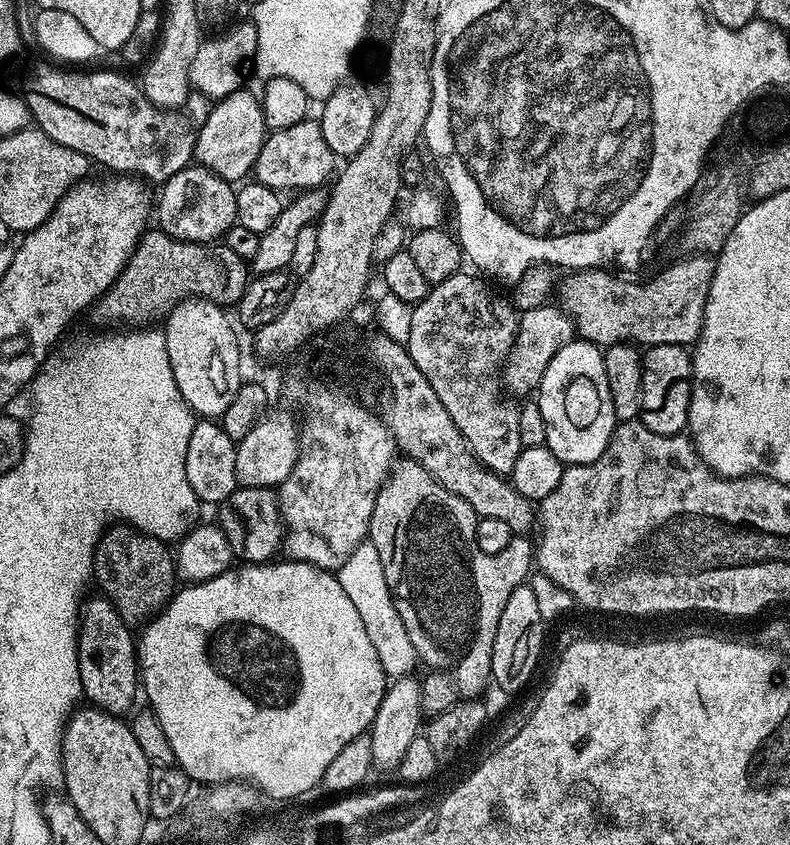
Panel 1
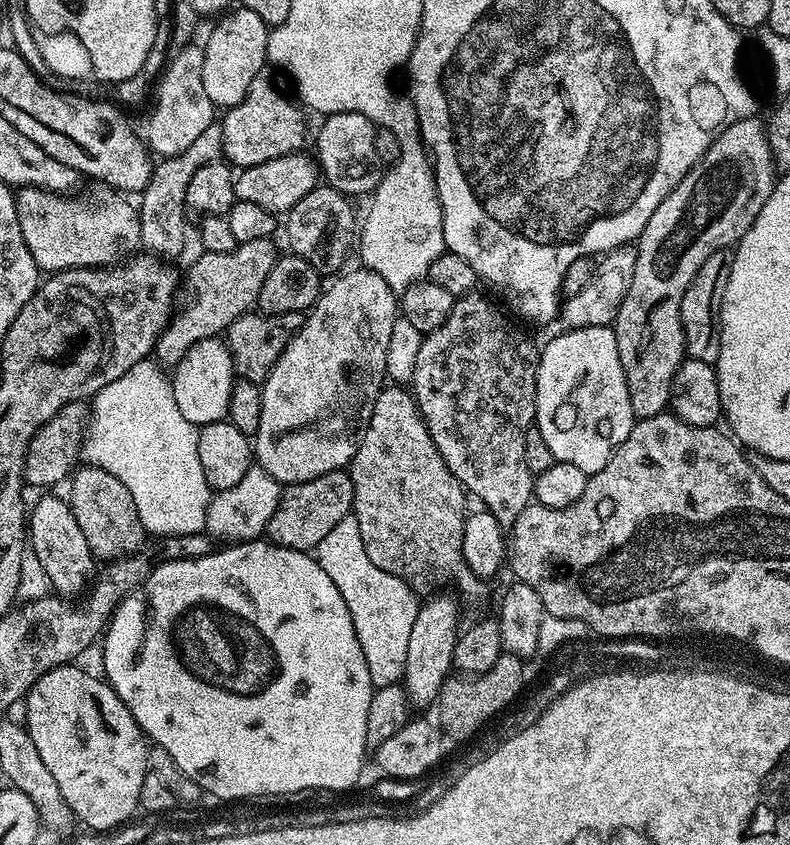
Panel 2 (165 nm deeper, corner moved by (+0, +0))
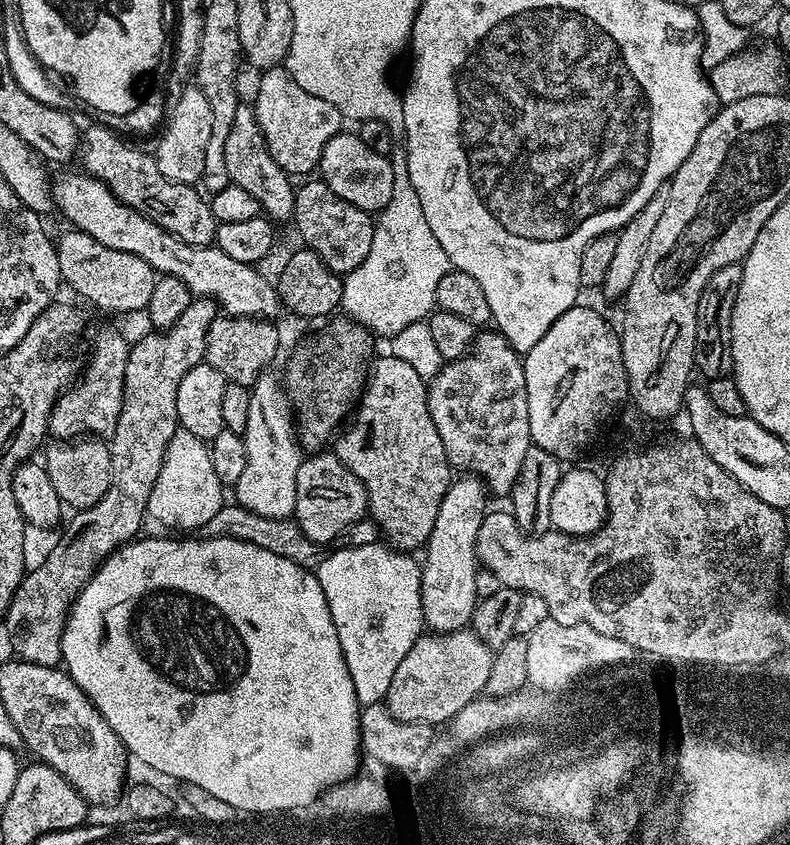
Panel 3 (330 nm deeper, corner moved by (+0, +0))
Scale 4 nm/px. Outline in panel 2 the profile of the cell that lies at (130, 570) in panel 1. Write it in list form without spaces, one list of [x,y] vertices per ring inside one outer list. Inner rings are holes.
[[[77,467],[71,473],[66,499],[72,506],[78,527],[82,534],[86,534],[86,542],[93,557],[100,562],[109,562],[141,551],[143,544],[140,543],[146,539],[146,533],[130,490],[126,490],[126,486],[122,486],[122,482],[118,482],[118,478],[114,478],[114,474],[106,470],[83,467]]]

